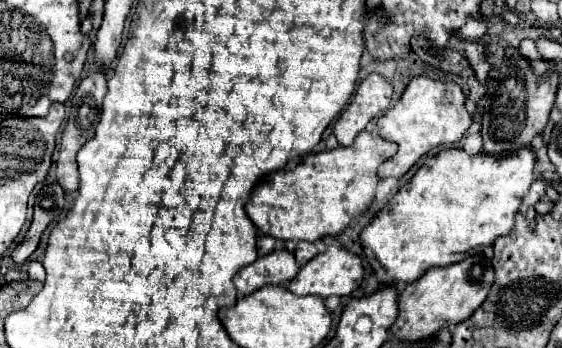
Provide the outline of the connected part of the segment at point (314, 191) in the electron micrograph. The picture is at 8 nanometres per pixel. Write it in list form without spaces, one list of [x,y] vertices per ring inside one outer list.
[[[363,130],[355,142],[351,146],[339,146],[335,150],[325,150],[325,152],[317,152],[317,154],[309,154],[301,160],[301,164],[297,164],[297,168],[293,170],[279,170],[269,174],[263,182],[259,182],[249,198],[249,202],[245,204],[245,212],[251,218],[251,222],[267,236],[279,238],[279,240],[307,240],[307,242],[315,242],[321,240],[325,236],[337,236],[339,232],[343,232],[349,222],[361,214],[365,214],[369,210],[369,206],[375,200],[375,190],[379,184],[379,176],[377,176],[377,166],[391,158],[397,152],[397,144],[379,138],[375,132],[367,132]]]

